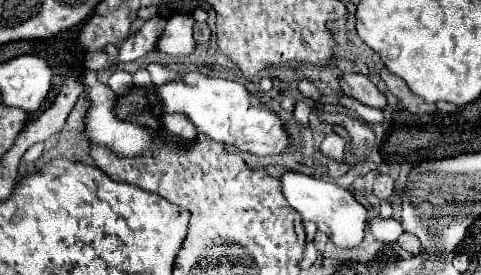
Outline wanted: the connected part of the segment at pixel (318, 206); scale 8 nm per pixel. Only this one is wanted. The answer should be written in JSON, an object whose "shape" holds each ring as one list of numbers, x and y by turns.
{"shape":[[285,170,281,174,281,192,287,202,301,214,301,218,315,222,317,228,335,242,335,246,355,248,361,244,367,228,367,210,351,196,349,190,337,186,335,182,325,182,303,172]]}

